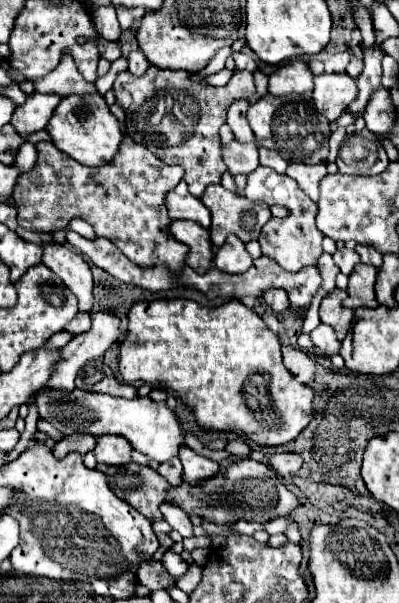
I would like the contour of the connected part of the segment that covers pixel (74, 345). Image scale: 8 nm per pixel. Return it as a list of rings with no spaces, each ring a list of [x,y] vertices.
[[[99,310],[91,314],[91,330],[71,338],[67,346],[59,350],[59,362],[53,366],[51,382],[47,388],[57,388],[59,392],[73,392],[75,376],[85,366],[87,360],[103,356],[111,344],[121,336],[121,320],[107,312]]]

